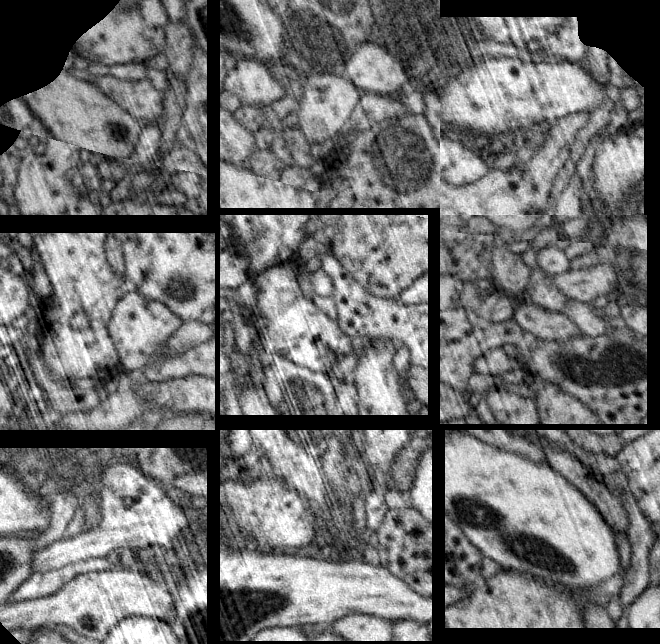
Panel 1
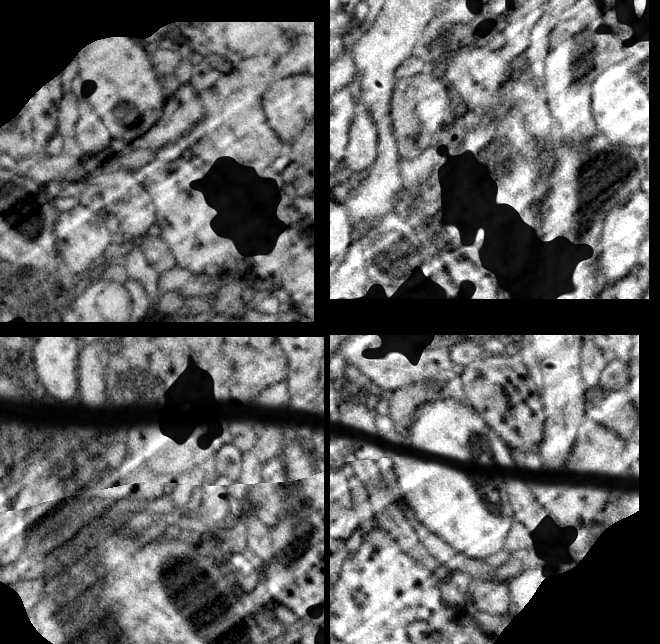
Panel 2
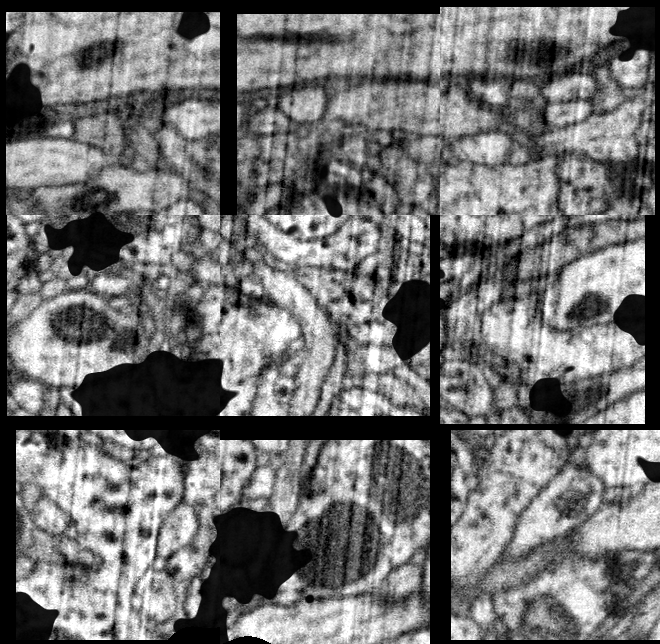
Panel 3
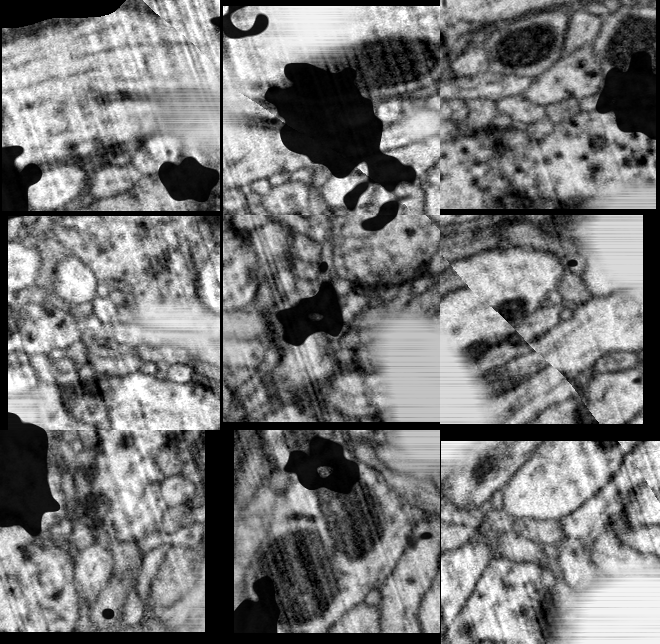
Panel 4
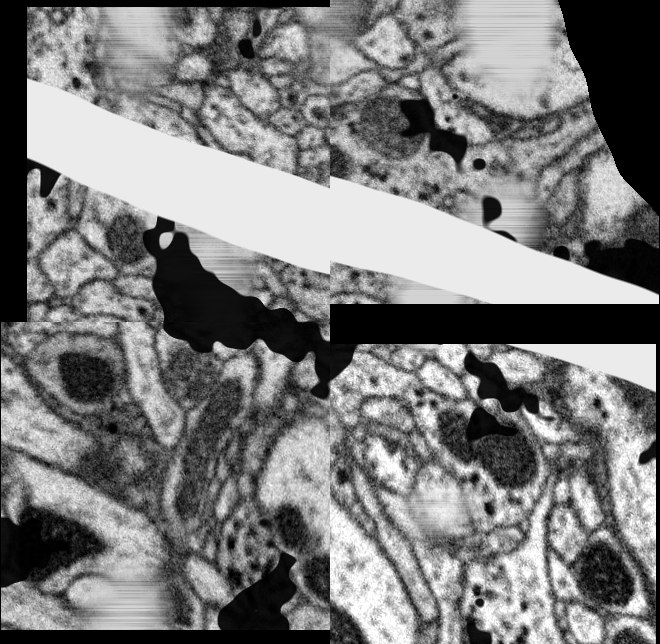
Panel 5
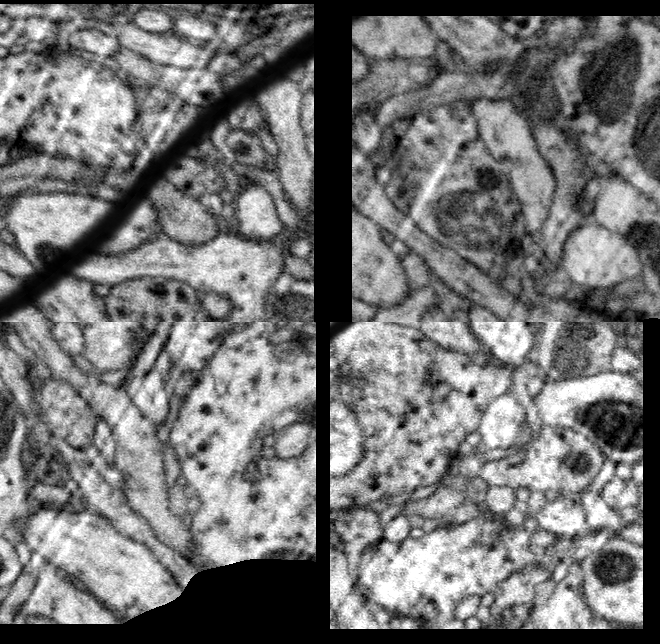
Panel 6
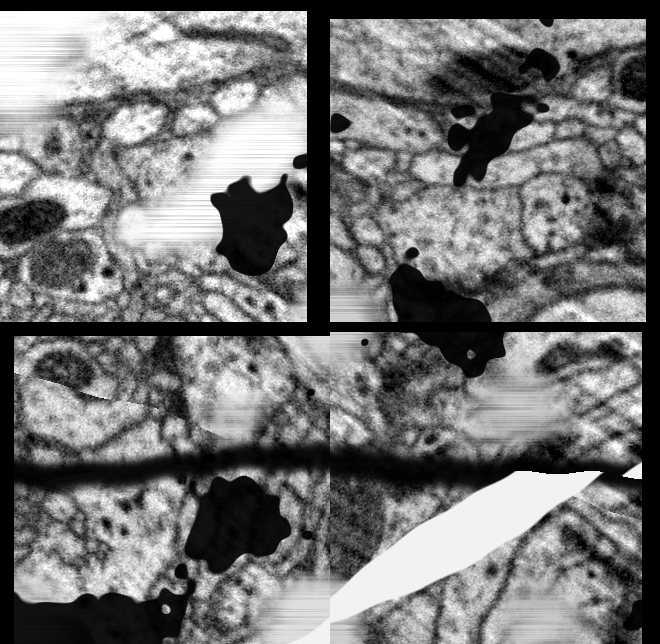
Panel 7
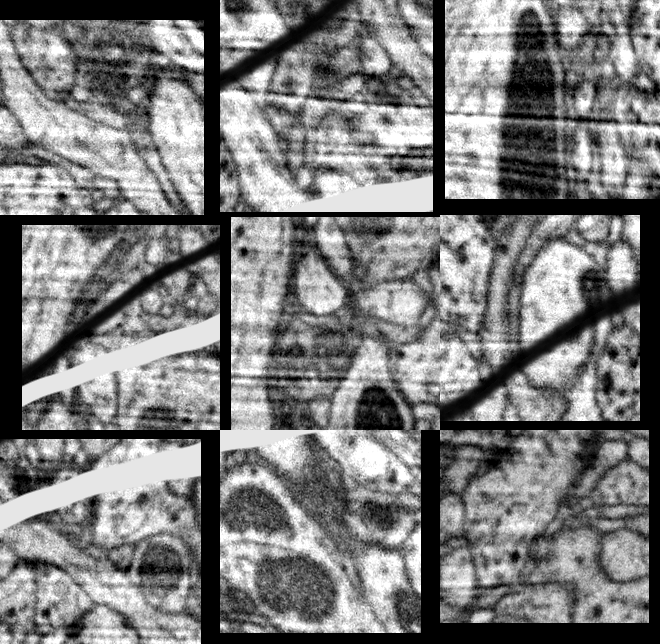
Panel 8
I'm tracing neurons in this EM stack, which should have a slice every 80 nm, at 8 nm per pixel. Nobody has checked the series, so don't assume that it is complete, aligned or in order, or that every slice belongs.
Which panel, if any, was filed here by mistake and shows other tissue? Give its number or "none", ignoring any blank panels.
none

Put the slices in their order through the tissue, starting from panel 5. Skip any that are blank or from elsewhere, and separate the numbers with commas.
5, 1, 2, 8, 6, 4, 7, 3

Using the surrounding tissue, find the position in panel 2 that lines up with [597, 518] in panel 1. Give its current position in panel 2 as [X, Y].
[438, 527]

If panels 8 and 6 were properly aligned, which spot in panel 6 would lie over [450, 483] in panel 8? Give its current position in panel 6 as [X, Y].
[478, 487]

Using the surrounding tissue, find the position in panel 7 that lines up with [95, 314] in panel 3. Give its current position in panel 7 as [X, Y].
[85, 363]

